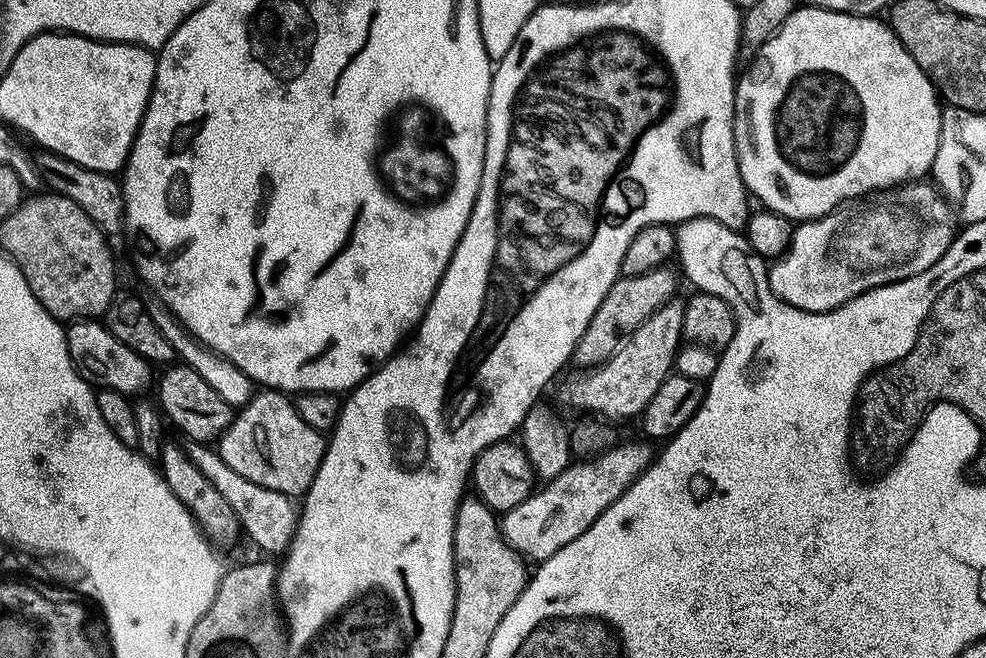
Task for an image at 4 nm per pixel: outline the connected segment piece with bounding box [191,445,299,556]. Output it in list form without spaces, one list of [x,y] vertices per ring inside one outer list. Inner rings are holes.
[[[201,445],[198,451],[201,454],[191,455],[193,462],[202,474],[210,479],[222,498],[225,498],[226,504],[234,510],[236,520],[239,521],[245,537],[248,536],[260,549],[266,551],[263,553],[267,555],[283,555],[296,535],[296,528],[299,524],[299,511],[297,505],[296,508],[293,505],[295,504],[293,499],[243,478],[227,466],[213,447]]]

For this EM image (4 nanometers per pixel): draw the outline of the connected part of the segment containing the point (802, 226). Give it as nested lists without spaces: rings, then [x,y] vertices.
[[[909,182],[895,188],[873,192],[816,220],[797,223],[784,254],[766,273],[768,288],[785,304],[803,312],[833,312],[864,292],[905,280],[930,270],[946,254],[958,235],[958,216],[943,191],[932,182]]]

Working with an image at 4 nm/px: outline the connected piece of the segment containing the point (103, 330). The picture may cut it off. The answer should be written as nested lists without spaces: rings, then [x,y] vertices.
[[[85,318],[83,320],[74,320],[71,321],[67,325],[66,331],[64,333],[64,340],[68,344],[68,353],[70,354],[70,358],[72,359],[72,365],[78,370],[78,374],[81,376],[81,378],[90,385],[95,386],[97,389],[108,389],[110,391],[116,391],[123,393],[124,396],[128,398],[135,397],[137,394],[135,392],[140,392],[143,390],[143,388],[148,388],[151,386],[153,387],[154,384],[154,368],[153,365],[149,364],[148,361],[144,360],[139,356],[138,354],[134,354],[134,350],[130,350],[130,346],[126,346],[122,342],[118,342],[118,338],[114,338],[114,334],[110,334],[110,330],[105,326],[99,319],[96,318]]]

